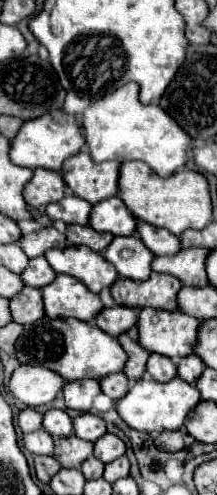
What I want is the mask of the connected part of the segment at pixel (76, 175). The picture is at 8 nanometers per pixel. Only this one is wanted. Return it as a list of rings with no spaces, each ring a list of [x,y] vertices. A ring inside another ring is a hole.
[[[79,152],[63,162],[61,174],[77,198],[97,204],[117,194],[117,164],[115,160],[95,164],[87,152]]]

